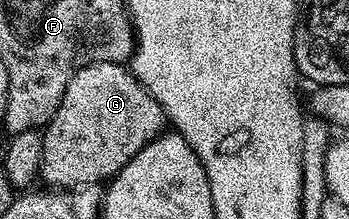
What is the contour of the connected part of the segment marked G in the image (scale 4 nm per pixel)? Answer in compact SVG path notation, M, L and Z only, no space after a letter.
M94 62L91 66L83 66L69 80L57 112L53 112L42 131L42 181L47 181L44 183L51 188L75 188L71 186L87 186L90 182L101 181L102 178L110 180L126 162L137 156L137 152L141 152L141 148L145 148L154 138L164 133L163 122L165 126L163 107L126 65Z

